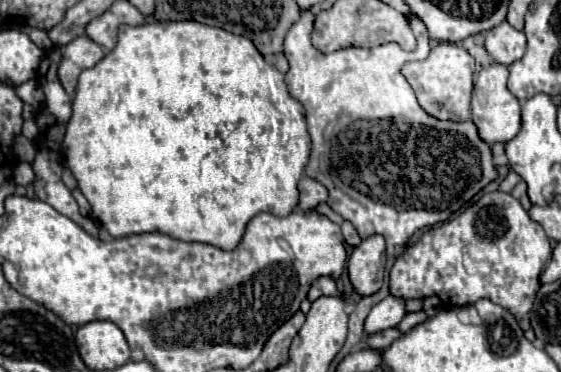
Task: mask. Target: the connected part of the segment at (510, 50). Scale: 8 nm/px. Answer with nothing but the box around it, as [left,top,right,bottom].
[485,22,525,64]

